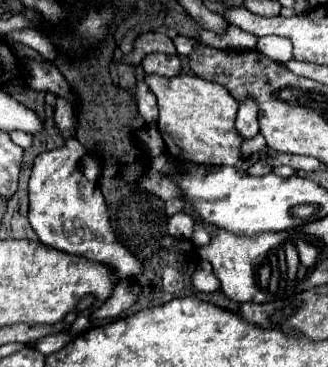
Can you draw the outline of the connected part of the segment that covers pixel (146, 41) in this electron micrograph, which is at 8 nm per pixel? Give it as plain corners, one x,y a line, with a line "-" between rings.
145,33
141,37
137,37
135,47
133,47
133,59
139,63
145,55
149,53
167,53
167,55
175,55
175,45
167,35
159,35
159,33

